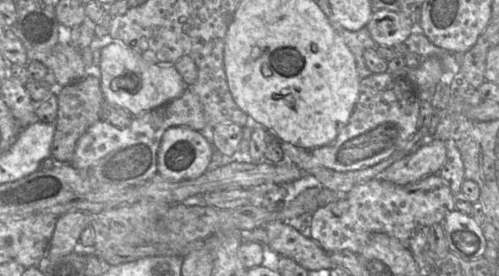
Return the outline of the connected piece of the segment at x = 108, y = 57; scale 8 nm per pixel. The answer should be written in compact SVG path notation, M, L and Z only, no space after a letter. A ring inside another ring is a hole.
M113 41L111 44L101 49L100 73L101 91L105 101L128 110L133 116L138 116L146 111L158 108L167 102L180 97L186 89L186 84L174 65L170 67L161 67L155 63L148 62L139 54L117 41ZM121 77L123 81L125 78L136 78L139 84L138 90L127 91L126 89L119 88L117 83L119 83Z

